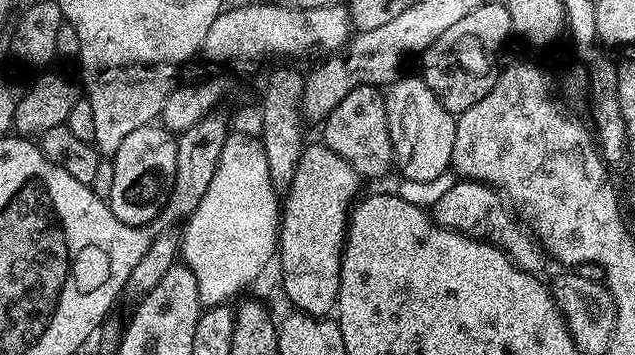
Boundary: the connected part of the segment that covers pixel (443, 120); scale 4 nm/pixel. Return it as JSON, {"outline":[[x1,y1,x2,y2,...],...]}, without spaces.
{"outline":[[398,78,384,92,384,99,393,161,396,170,401,170,400,178,405,181,435,181,435,177,450,170,457,120,454,112,443,109,424,78]]}

